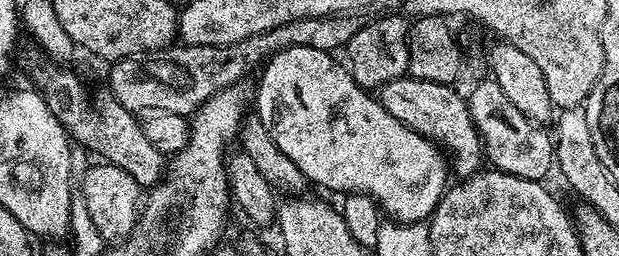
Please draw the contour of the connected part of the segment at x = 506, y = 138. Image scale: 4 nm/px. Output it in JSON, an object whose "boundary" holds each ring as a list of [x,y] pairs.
{"boundary":[[[485,77],[472,92],[467,92],[466,102],[468,112],[476,126],[476,132],[480,135],[480,141],[489,163],[495,170],[504,171],[514,177],[523,179],[543,180],[544,174],[554,167],[554,143],[543,126],[531,123],[517,109],[514,101],[498,89],[495,79]]]}

